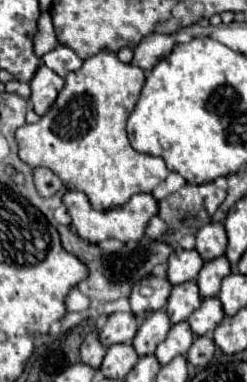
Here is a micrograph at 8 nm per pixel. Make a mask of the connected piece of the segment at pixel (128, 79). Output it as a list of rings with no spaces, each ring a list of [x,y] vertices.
[[[100,52],[84,60],[80,70],[66,76],[66,86],[58,94],[52,108],[36,124],[24,124],[16,130],[20,160],[32,168],[50,168],[64,184],[72,184],[76,190],[84,192],[94,210],[116,208],[126,204],[138,192],[152,192],[160,182],[166,180],[170,170],[162,158],[136,152],[126,136],[126,120],[142,92],[142,86],[144,72],[132,64],[122,64],[112,52]]]

